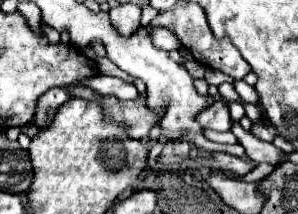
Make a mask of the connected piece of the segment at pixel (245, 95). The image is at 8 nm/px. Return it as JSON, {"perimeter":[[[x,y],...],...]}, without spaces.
{"perimeter":[[[234,80],[234,88],[236,88],[236,92],[240,94],[240,98],[242,98],[244,102],[258,104],[258,94],[256,94],[254,86],[248,86],[244,80]]]}

